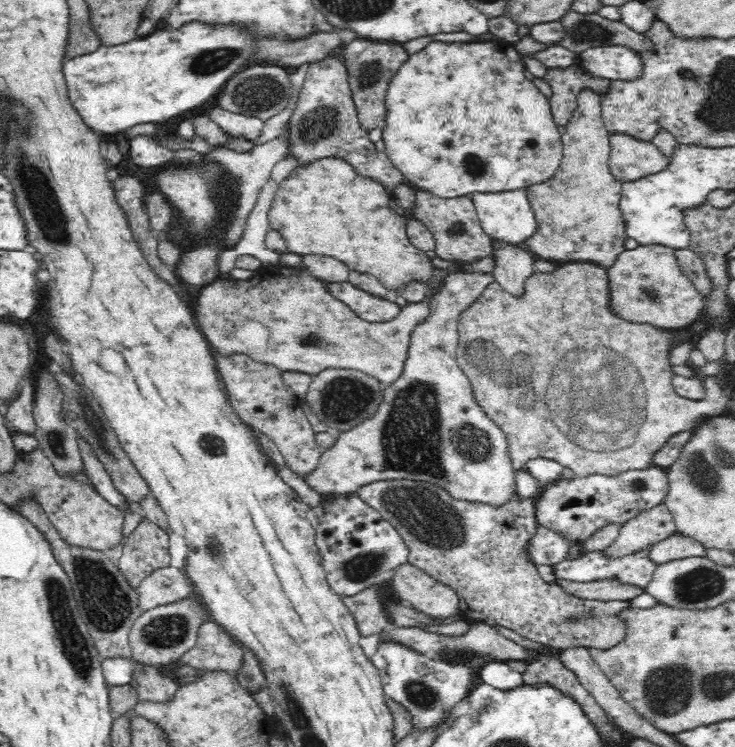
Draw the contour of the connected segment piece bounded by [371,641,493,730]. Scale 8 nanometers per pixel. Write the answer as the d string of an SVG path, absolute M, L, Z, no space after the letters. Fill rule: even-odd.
M382 641L371 657L382 678L385 697L392 698L398 706L404 706L412 714L413 730L430 730L438 728L438 725L442 725L443 729L448 728L448 720L454 708L469 696L472 673L492 660L491 656L482 654L472 657L464 664L450 665L438 657L414 651L396 641Z

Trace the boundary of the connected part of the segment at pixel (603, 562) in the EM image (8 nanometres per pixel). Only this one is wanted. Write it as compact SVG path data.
M646 546L638 552L630 552L622 558L608 558L603 551L587 551L576 559L564 559L557 565L552 566L557 580L561 582L567 582L569 585L577 585L579 583L600 580L600 579L618 579L622 583L628 583L636 585L638 587L645 588L645 586L652 580L654 569L657 567L649 559L649 550L651 546Z

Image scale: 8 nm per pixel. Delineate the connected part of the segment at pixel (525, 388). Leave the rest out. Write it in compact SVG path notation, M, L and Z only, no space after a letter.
M560 263L560 266L549 273L532 273L524 282L523 296L508 294L498 283L489 284L483 293L476 298L472 306L461 312L457 326L459 332L458 364L469 377L473 387L474 400L492 417L507 438L507 451L514 471L522 470L529 460L542 457L555 460L562 467L574 471L576 477L588 475L614 476L630 470L648 469L653 465L653 456L669 438L678 432L693 431L700 418L708 414L708 402L690 400L678 396L673 389L673 372L670 368L669 354L676 340L685 341L688 330L660 330L650 324L635 324L618 317L610 309L610 283L605 267L593 263Z

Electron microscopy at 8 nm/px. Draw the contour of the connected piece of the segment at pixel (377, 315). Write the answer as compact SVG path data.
M332 282L328 291L336 299L347 304L360 318L370 323L384 323L395 319L401 311L401 306L395 303L393 297L382 298L355 287L351 282Z

